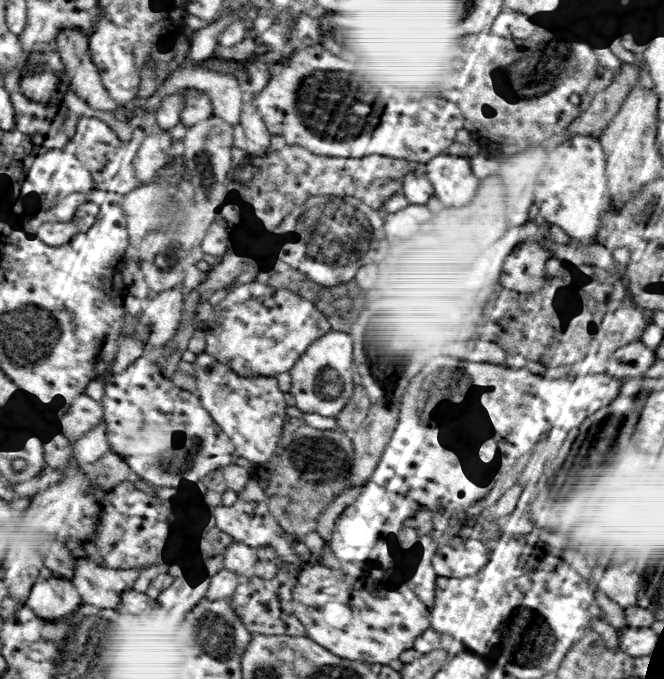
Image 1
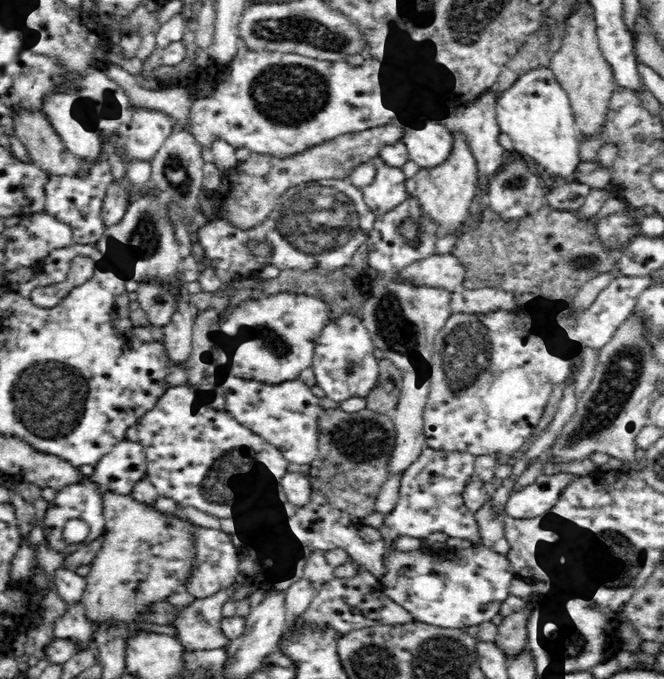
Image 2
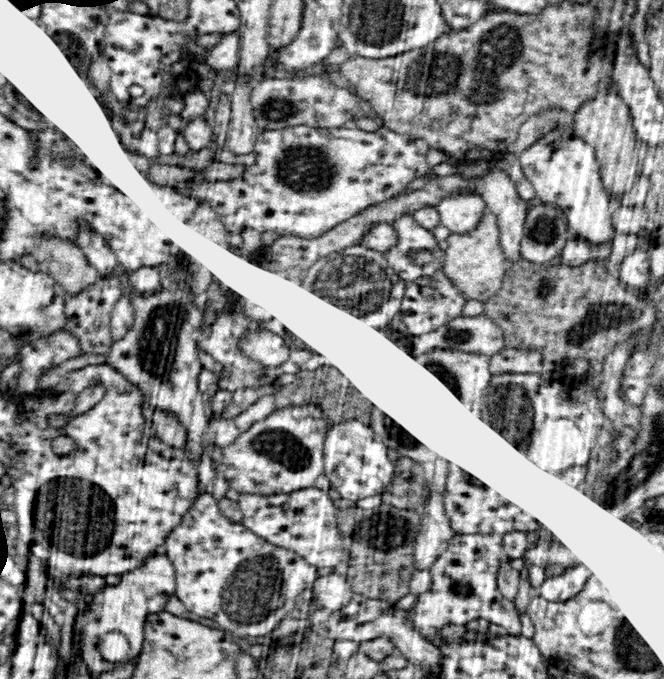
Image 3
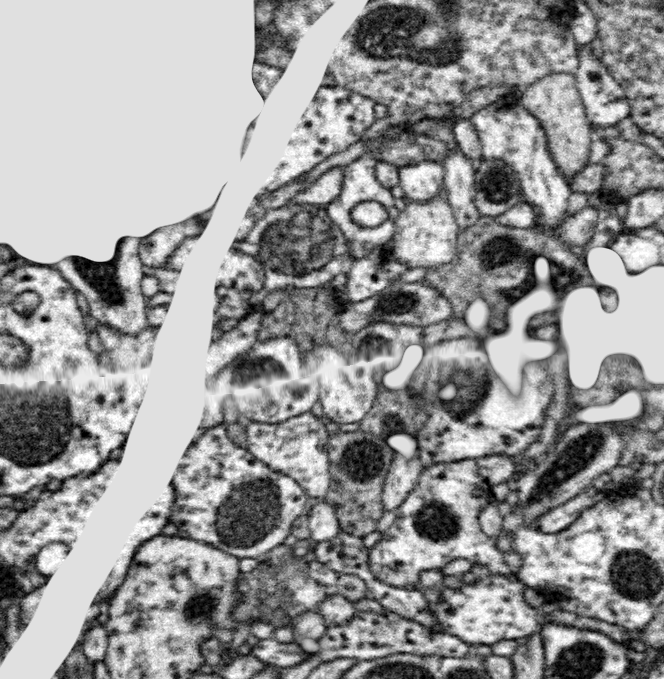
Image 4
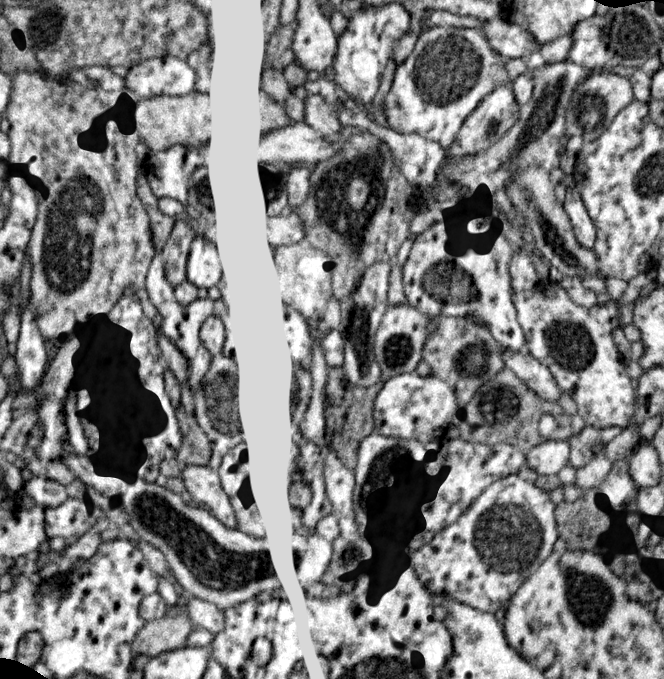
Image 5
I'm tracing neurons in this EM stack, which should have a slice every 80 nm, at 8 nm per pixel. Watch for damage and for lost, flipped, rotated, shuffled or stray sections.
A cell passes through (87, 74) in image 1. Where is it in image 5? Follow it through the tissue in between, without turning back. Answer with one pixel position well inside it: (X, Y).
(169, 632)

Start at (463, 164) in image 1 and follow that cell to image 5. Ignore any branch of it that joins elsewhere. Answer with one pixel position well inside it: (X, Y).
(205, 264)

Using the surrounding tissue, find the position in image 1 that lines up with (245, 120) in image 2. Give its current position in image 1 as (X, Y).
(288, 117)

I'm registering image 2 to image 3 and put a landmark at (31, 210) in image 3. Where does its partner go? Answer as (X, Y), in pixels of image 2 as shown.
(21, 98)

